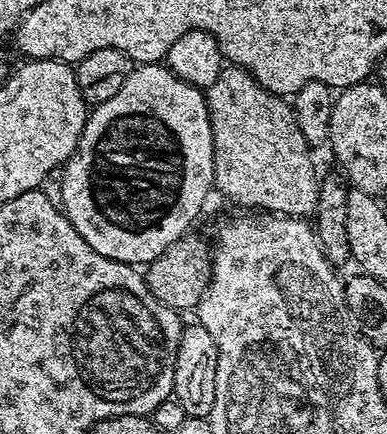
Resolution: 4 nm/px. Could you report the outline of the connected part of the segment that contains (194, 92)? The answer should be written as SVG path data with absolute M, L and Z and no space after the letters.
M166 65L133 66L122 89L110 101L97 103L89 110L76 151L62 170L62 210L70 225L82 233L82 241L94 253L114 261L153 263L174 241L189 234L188 226L199 217L208 194L214 191L214 137L205 92L182 81Z

